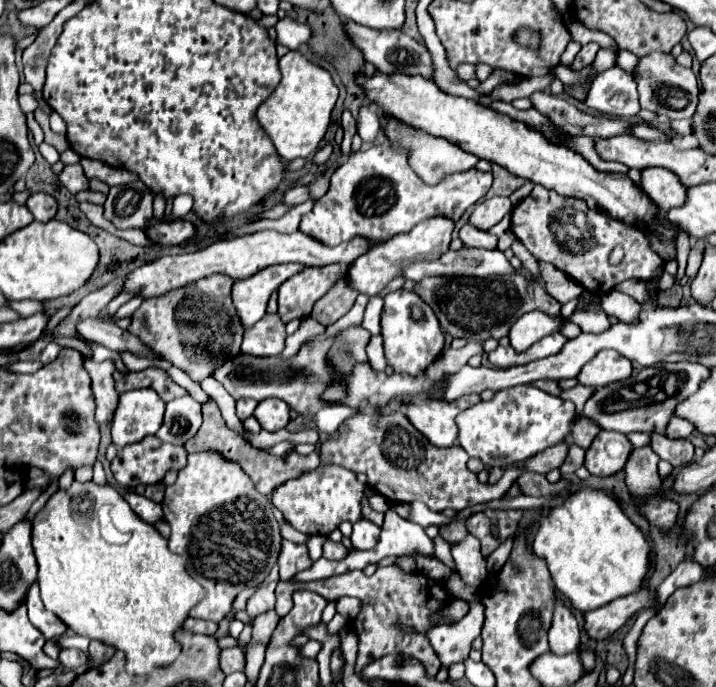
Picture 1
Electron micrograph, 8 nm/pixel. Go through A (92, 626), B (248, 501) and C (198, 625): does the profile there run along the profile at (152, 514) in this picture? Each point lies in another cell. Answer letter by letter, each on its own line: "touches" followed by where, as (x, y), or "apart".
A: touches (144, 520)
B: touches (162, 511)
C: apart

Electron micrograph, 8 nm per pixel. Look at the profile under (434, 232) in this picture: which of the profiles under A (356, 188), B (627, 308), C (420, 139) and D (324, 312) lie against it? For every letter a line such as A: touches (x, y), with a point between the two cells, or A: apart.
A: touches (415, 225)
B: apart
C: apart
D: touches (350, 284)

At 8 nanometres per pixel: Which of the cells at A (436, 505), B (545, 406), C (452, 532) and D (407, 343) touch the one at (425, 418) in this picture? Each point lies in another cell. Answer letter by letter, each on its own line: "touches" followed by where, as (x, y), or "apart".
A: touches (423, 433)
B: touches (457, 415)
C: apart
D: apart

